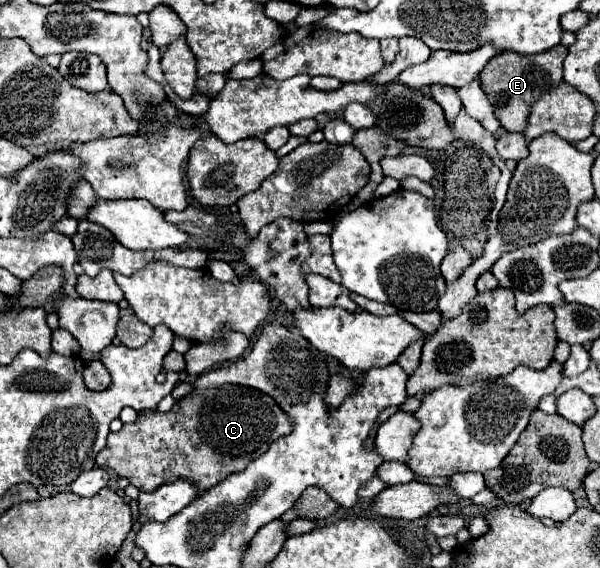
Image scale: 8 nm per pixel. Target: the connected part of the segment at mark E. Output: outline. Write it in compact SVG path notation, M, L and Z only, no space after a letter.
M555 46L555 50L547 50L543 54L533 54L533 56L519 56L519 54L497 54L493 56L483 72L479 74L481 78L481 88L487 94L489 102L495 108L495 116L501 122L501 126L507 132L523 132L527 124L527 116L531 110L531 104L557 86L563 80L563 60L567 56L565 46Z

